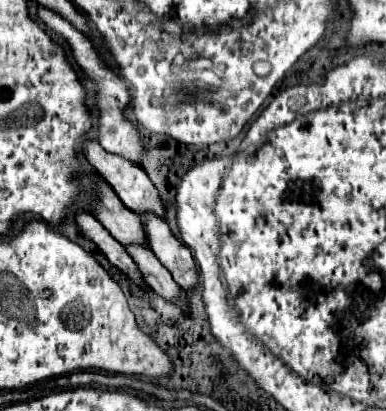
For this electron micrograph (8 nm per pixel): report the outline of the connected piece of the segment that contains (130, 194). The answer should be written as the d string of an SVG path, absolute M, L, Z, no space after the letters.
M91 140L85 142L83 150L85 150L85 158L89 160L89 164L105 178L105 182L115 190L115 194L121 198L121 202L131 212L135 212L135 214L151 212L151 214L155 214L159 218L165 218L165 206L163 206L161 198L159 198L159 192L157 192L155 184L149 180L149 176L145 174L145 170L141 166L129 164L129 160L121 160L121 156L113 156L111 152L105 152L101 148L101 144L91 142Z

